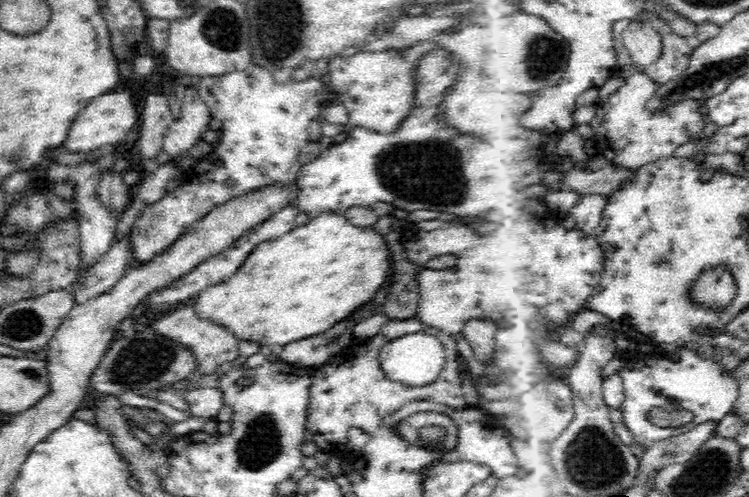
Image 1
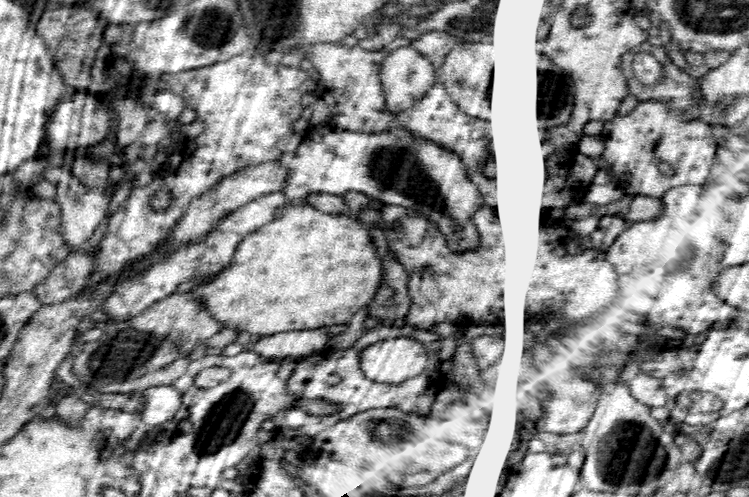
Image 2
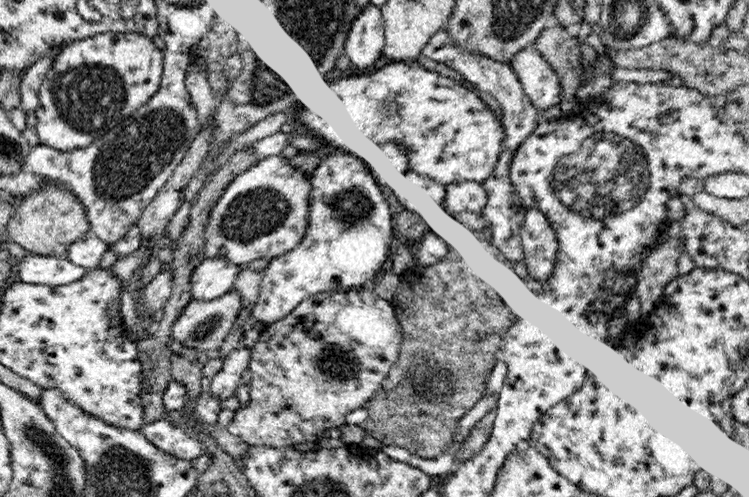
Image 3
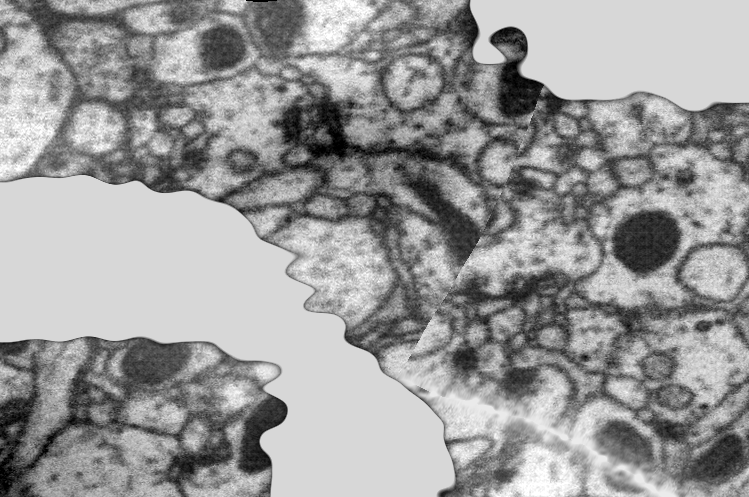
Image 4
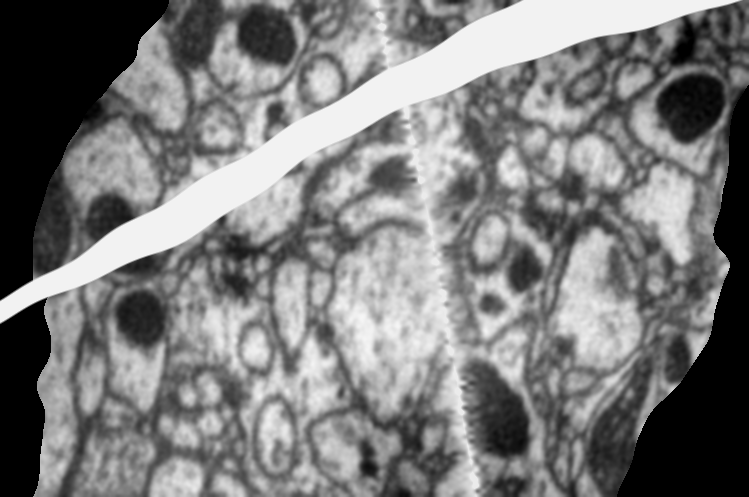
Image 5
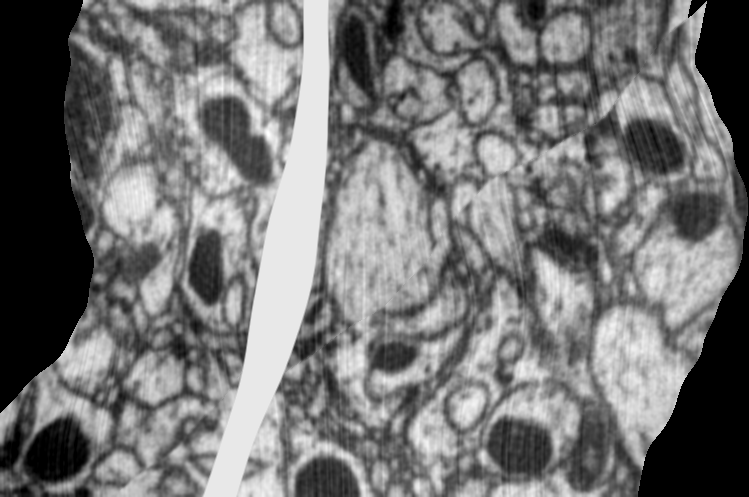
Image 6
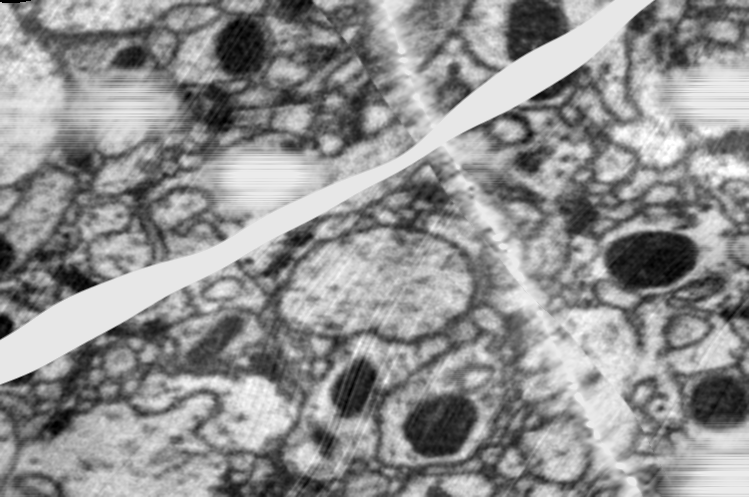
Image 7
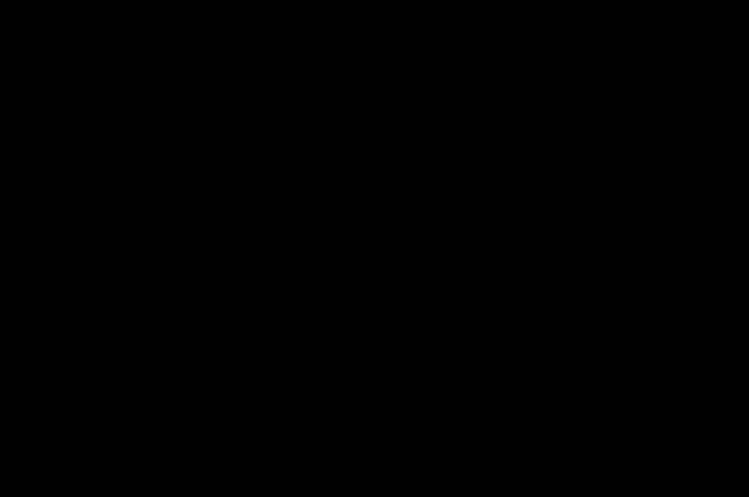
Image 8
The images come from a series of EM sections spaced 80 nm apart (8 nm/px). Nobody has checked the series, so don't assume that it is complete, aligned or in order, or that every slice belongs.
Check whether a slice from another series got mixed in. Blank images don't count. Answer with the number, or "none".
3

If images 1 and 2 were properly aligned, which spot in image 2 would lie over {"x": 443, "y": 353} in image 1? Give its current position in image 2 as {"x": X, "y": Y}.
{"x": 421, "y": 361}

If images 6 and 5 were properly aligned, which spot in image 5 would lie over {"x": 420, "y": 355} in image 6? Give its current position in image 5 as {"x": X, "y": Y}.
{"x": 379, "y": 172}

